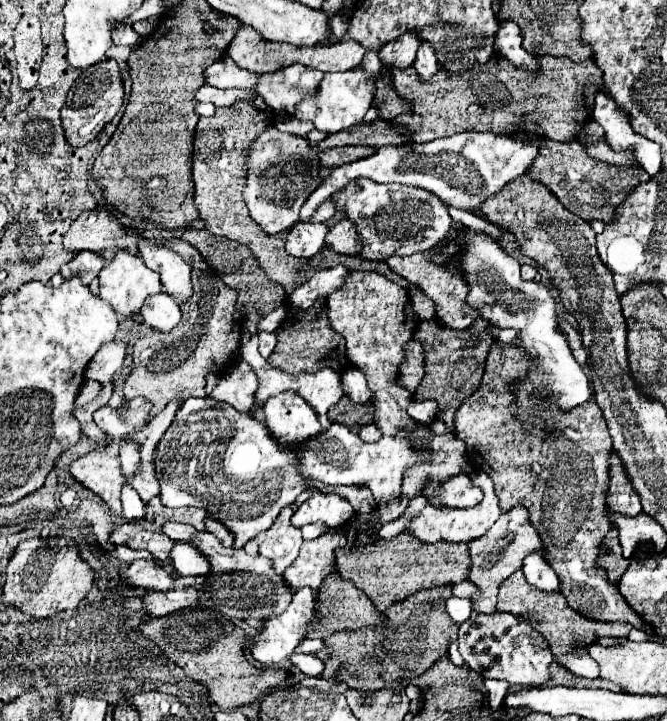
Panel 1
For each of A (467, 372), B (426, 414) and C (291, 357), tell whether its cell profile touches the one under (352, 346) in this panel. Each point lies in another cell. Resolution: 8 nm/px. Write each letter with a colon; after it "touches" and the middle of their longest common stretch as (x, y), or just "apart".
A: touches (416, 329)
B: touches (408, 414)
C: touches (337, 332)

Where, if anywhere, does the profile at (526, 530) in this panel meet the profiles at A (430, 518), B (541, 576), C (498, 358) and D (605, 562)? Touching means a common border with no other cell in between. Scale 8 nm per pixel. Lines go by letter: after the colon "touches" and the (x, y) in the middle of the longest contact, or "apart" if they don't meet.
A: touches (486, 530)
B: touches (527, 555)
C: touches (530, 521)
D: apart

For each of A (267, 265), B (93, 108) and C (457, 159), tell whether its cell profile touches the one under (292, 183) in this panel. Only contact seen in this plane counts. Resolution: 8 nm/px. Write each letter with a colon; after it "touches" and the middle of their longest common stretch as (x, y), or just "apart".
A: touches (245, 177)
B: apart
C: touches (307, 198)

